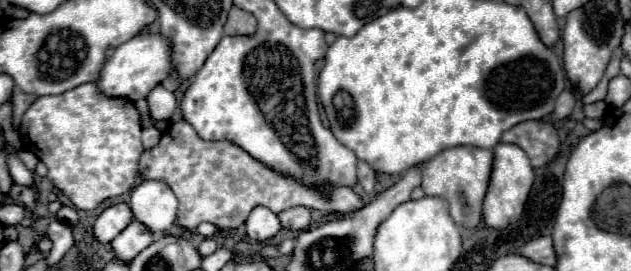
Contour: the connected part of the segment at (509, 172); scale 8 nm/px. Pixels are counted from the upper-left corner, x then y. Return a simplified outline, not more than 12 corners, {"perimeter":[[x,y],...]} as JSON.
{"perimeter":[[519,146],[493,148],[483,218],[521,220],[535,176]]}

